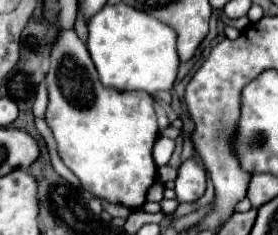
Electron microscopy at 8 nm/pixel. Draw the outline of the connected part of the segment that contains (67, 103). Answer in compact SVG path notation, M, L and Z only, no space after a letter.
M75 29L61 33L51 49L47 85L47 123L55 135L63 163L79 177L89 193L131 211L139 209L145 203L147 189L157 179L157 165L151 157L153 143L159 135L153 97L141 91L123 93L105 89L105 85L101 87L89 51Z

